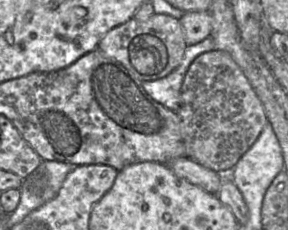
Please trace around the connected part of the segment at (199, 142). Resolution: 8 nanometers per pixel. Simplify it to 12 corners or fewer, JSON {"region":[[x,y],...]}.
{"region":[[212,50],[181,87],[186,157],[229,173],[264,107],[231,55]]}

